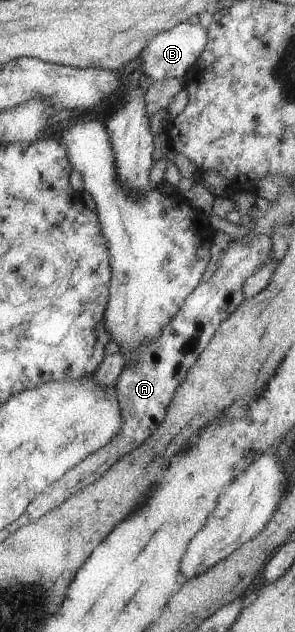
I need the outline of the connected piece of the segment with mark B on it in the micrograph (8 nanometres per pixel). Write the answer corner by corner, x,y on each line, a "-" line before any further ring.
180,23
170,30
158,33
151,38
140,54
140,68
145,83
159,83
164,79
184,77
186,72
197,64
207,43
207,30
200,24

